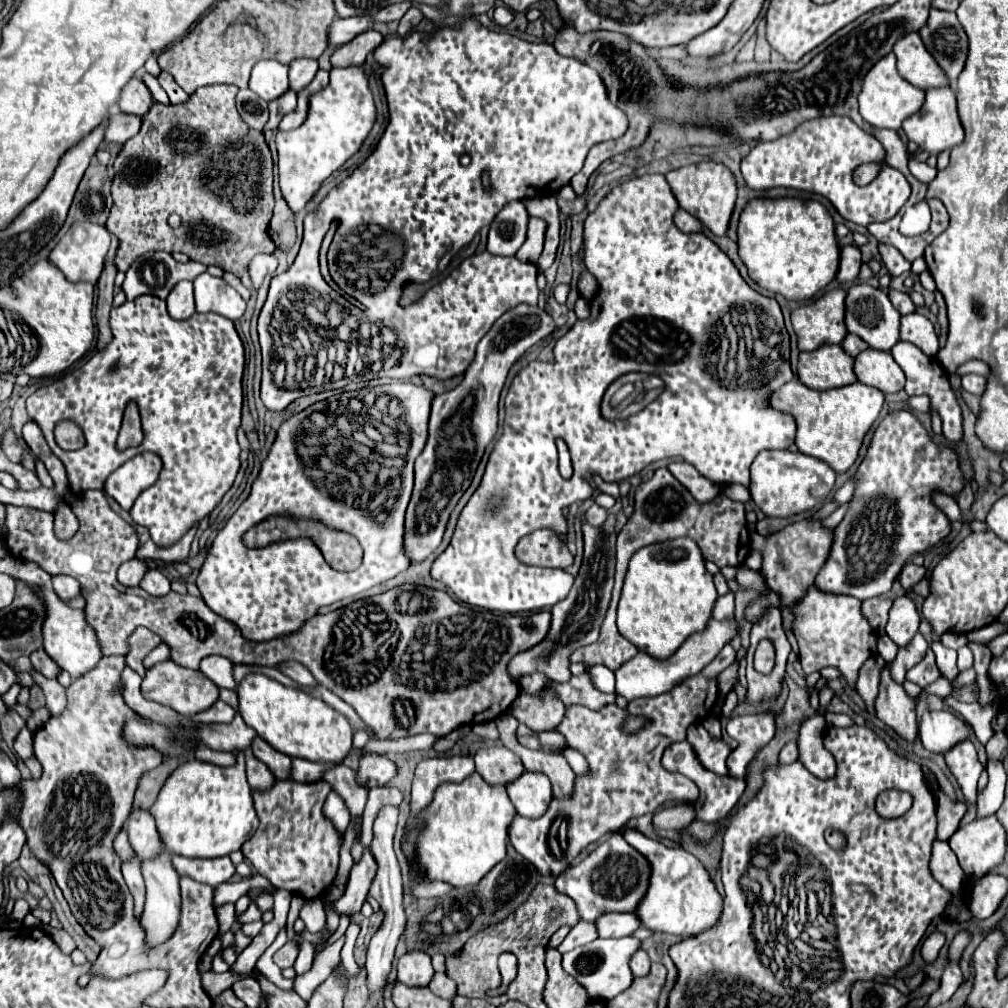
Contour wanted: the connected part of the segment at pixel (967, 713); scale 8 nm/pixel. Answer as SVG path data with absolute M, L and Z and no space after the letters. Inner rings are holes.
M947 698L947 704L957 710L959 714L963 714L963 718L967 718L973 726L975 726L975 736L977 740L985 746L987 740L993 736L993 730L991 730L991 720L995 718L997 714L997 708L995 708L995 702L989 702L987 706L979 704L979 702L973 702L973 704L961 704L957 702L955 698Z

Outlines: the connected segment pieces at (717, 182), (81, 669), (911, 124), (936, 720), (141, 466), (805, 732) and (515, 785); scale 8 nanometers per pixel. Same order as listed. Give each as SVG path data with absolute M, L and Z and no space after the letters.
M699 162L699 164L691 164L685 168L673 170L665 178L681 208L685 208L695 218L699 218L701 224L705 224L715 236L727 234L731 214L735 210L735 200L737 200L735 176L731 174L731 170L727 166L717 164L717 162Z
M39 588L39 594L43 596L45 606L47 606L47 622L43 624L43 648L51 656L51 660L59 668L67 670L71 674L71 678L75 680L75 678L83 676L85 672L93 670L95 662L99 662L99 658L103 656L97 634L95 634L95 630L91 630L91 624L87 622L83 610L75 610L75 608L67 606L49 588Z
M933 88L925 92L925 104L921 110L913 116L909 116L903 122L903 130L909 140L913 140L919 150L925 150L929 154L939 154L943 150L951 150L957 144L963 142L963 126L957 116L957 104L955 104L955 92L951 88Z
M925 712L919 720L919 738L933 754L945 754L951 746L971 738L973 728L955 712Z
M143 452L127 460L121 468L117 468L117 474L111 474L107 478L104 491L111 498L115 498L123 510L131 510L141 490L155 484L159 470L161 458L151 452Z
M815 714L801 724L797 736L797 760L803 762L805 768L821 780L827 780L835 774L835 758L823 746L825 728L824 715Z
M525 772L507 786L507 794L517 814L525 818L541 818L553 798L549 778L539 772Z

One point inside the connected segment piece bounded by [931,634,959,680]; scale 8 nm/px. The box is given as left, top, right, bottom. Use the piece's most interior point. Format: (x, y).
(946, 658)

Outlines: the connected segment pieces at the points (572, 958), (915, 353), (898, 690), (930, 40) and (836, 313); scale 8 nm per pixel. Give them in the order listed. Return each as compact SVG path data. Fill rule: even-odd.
M633 936L609 938L609 940L597 938L587 946L579 946L575 950L563 954L563 968L571 976L575 976L579 980L579 984L583 984L587 988L587 992L591 994L593 1000L611 1000L617 994L621 994L623 990L627 990L627 986L631 986L634 976L629 968L629 960L639 948L641 948L641 940L637 940ZM581 958L587 958L589 972L583 972L583 968L579 968Z
M897 342L891 348L891 354L907 376L907 384L905 384L907 396L923 396L923 394L929 396L929 400L931 400L929 412L937 412L941 416L943 436L947 438L949 444L957 444L963 438L963 414L961 414L961 406L957 402L957 396L951 390L945 370L939 366L939 362L935 358L923 354L923 350L919 350L917 346L911 346L911 342Z
M889 666L881 672L879 696L875 700L877 718L891 726L901 738L907 742L915 742L917 738L917 716L915 716L915 700L909 698L901 684L895 684L889 676Z
M931 10L927 26L919 30L925 48L945 70L951 84L955 84L967 58L967 34L955 12Z
M837 288L821 296L817 302L793 310L791 320L797 332L799 350L815 350L821 344L841 344L847 336L843 326L847 292Z

